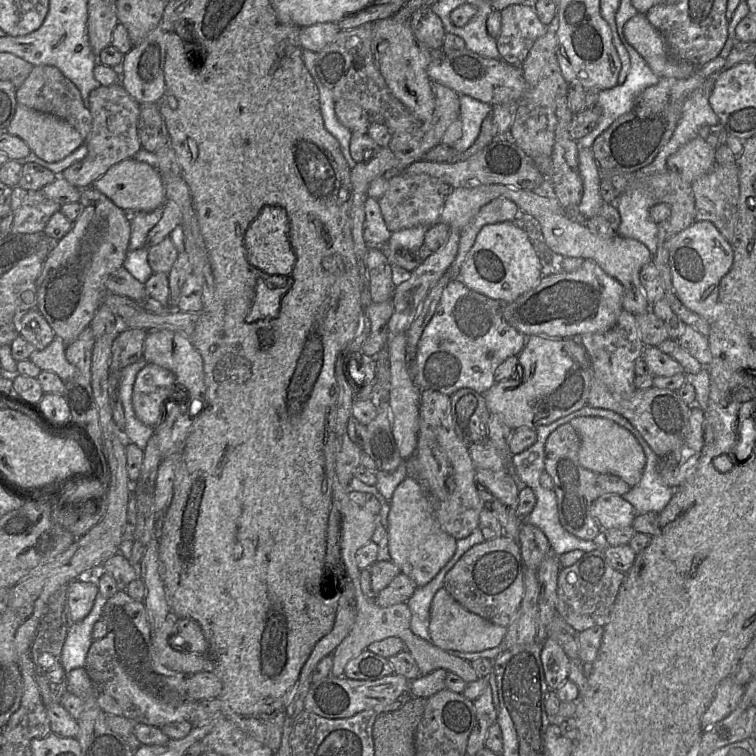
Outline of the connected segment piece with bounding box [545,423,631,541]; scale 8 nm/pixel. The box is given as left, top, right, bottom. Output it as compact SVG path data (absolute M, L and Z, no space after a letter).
M569 423L559 426L545 442L545 472L553 481L559 521L563 528L579 539L593 541L602 530L591 515L593 502L605 494L622 496L631 487L618 476L600 474L582 467L578 459L580 445L580 436Z

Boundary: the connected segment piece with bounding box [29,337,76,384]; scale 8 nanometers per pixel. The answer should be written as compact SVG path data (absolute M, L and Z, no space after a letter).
M55 337L43 350L35 350L29 360L41 371L55 373L66 384L75 377L76 368L66 359L65 349L65 343Z

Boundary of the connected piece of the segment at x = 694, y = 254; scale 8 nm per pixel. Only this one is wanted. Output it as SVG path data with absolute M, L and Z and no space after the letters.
M695 221L670 243L669 265L675 292L691 311L711 322L718 301L719 285L733 265L733 247L710 221Z

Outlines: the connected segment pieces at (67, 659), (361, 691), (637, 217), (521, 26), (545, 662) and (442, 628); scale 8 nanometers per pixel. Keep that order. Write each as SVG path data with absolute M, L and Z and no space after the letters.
M98 594L90 613L83 620L71 623L61 654L61 663L66 673L85 666L87 652L93 642L93 627L101 619L107 600Z
M397 674L377 680L354 680L344 676L327 675L311 683L304 700L304 710L328 719L349 718L375 706L385 706L402 698L409 697L410 681Z
M628 189L619 193L615 206L621 223L618 234L643 243L654 256L658 244L658 224L650 216L650 209L658 200L643 189Z
M532 4L511 5L501 11L497 49L501 60L521 67L535 41L547 31Z
M547 637L542 644L540 659L549 689L556 690L568 680L570 659L553 638Z
M439 589L431 602L430 641L444 651L481 652L502 644L507 628L494 624L474 613L467 611L457 603L446 589Z

